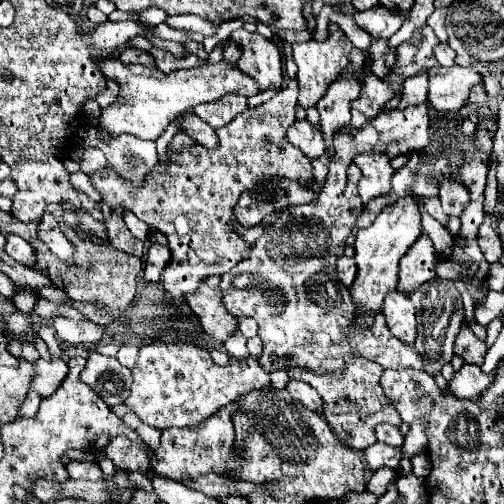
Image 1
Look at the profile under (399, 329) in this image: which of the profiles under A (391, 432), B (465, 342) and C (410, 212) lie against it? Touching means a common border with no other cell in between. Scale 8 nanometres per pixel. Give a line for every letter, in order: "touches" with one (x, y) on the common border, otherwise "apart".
A: apart
B: apart
C: touches (385, 296)

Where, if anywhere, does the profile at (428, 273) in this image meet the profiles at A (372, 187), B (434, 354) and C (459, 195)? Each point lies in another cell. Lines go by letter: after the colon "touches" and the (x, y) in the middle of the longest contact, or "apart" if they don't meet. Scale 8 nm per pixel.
A: apart
B: touches (421, 284)
C: apart

